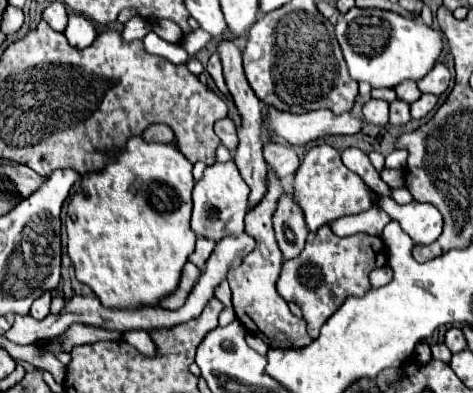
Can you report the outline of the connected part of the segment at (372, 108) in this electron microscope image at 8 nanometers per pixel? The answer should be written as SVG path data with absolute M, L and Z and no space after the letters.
M370 100L364 104L364 120L370 124L386 126L388 124L388 102Z

